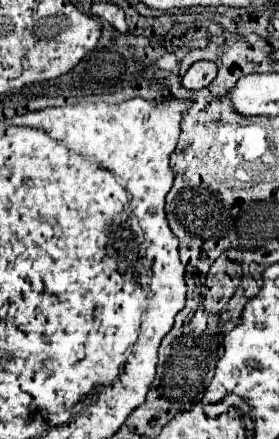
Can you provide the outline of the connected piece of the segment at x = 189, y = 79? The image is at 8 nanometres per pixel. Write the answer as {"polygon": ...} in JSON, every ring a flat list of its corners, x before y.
{"polygon":[[197,61,189,67,189,71,183,77,183,87,189,91,205,89,217,75,217,67,213,61]]}

